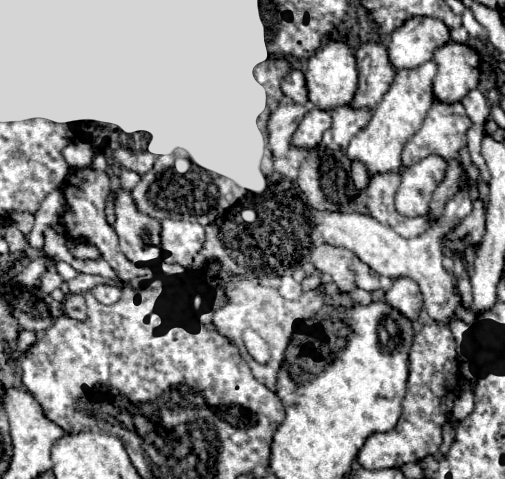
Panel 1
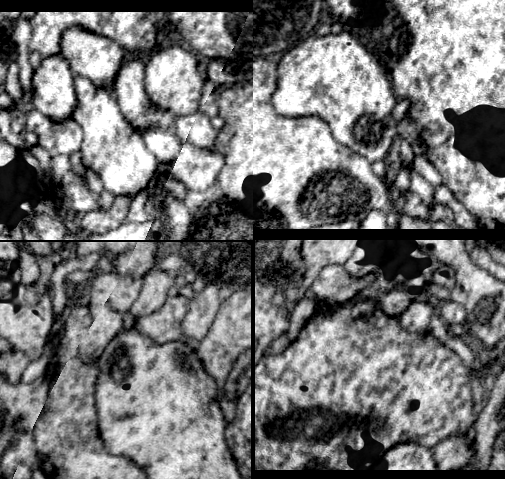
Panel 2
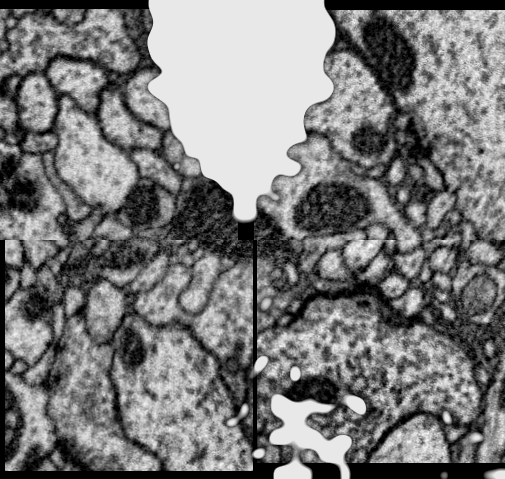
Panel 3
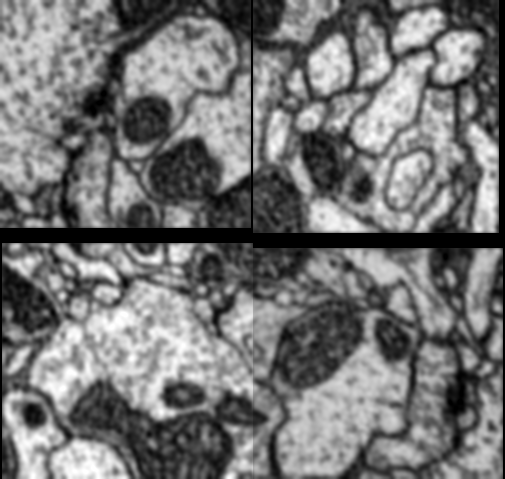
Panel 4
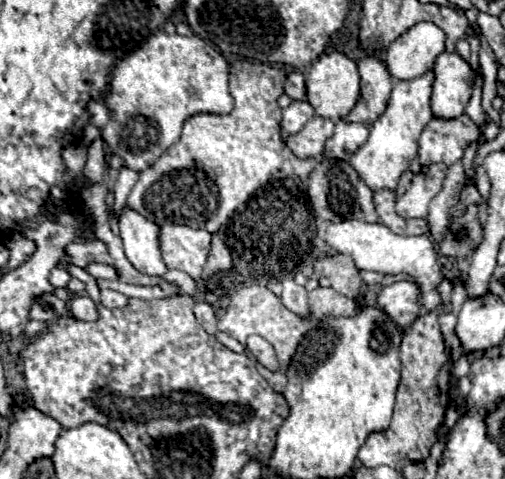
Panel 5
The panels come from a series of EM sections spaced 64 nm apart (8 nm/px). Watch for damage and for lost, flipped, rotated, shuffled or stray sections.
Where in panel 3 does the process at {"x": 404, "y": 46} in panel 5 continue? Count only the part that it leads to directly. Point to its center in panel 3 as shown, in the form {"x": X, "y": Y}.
{"x": 83, "y": 81}

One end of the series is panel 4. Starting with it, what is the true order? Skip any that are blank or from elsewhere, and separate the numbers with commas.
4, 1, 5, 2, 3

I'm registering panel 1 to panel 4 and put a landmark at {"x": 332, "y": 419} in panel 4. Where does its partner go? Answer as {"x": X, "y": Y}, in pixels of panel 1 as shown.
{"x": 330, "y": 420}

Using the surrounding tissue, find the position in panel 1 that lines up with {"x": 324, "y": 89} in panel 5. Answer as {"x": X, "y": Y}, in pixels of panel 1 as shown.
{"x": 321, "y": 85}

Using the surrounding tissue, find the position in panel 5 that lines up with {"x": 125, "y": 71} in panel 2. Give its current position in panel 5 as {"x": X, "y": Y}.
{"x": 378, "y": 77}

